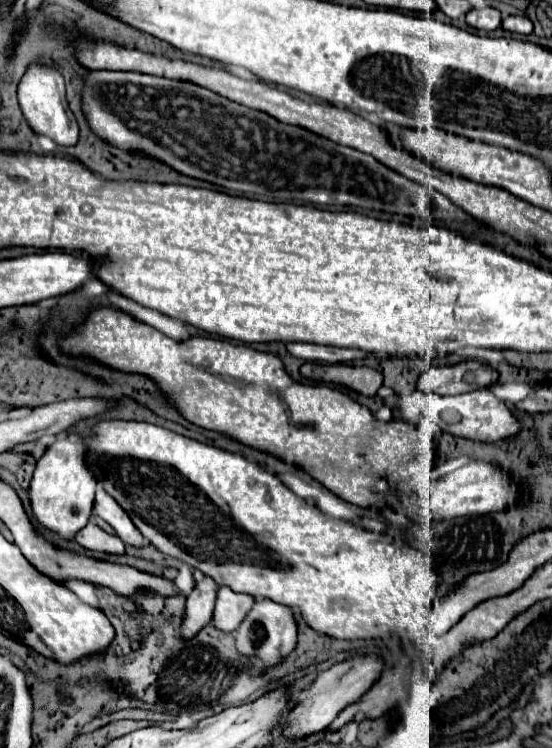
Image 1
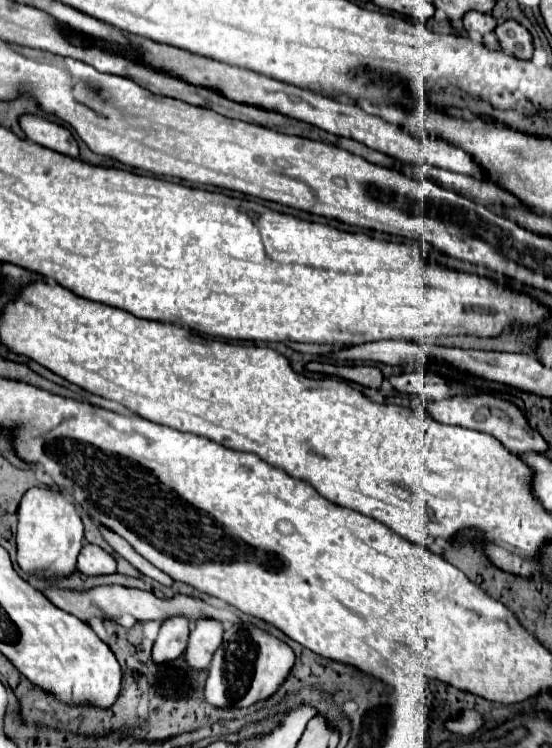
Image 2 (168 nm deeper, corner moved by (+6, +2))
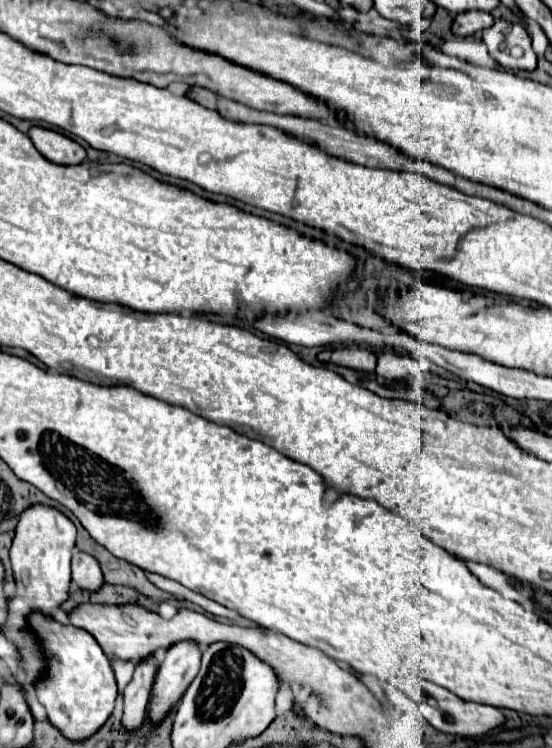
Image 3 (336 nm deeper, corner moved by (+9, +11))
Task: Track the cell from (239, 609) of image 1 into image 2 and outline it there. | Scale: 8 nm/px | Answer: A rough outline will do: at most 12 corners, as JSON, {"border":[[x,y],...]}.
{"border":[[201,617],[191,625],[185,659],[209,667],[223,641],[223,621]]}

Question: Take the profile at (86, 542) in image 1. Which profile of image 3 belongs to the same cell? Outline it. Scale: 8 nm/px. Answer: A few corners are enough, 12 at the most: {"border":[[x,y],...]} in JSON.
{"border":[[84,552],[72,556],[72,582],[98,592],[104,584],[100,564]]}

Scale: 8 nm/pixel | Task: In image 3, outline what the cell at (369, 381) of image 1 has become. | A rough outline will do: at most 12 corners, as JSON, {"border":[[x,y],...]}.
{"border":[[358,346],[324,350],[318,360],[374,372],[376,354]]}

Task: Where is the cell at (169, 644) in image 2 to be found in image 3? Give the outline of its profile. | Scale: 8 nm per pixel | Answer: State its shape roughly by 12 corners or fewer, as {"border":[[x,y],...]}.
{"border":[[156,658],[138,664],[124,690],[122,728],[134,732],[146,718]]}

